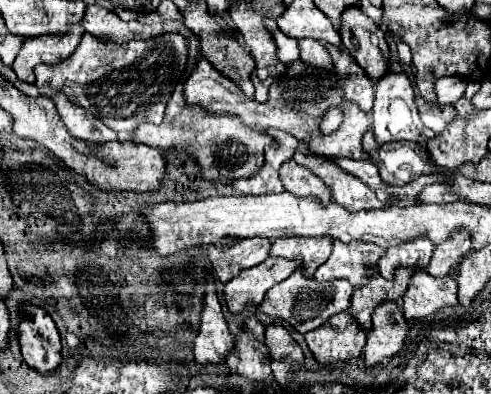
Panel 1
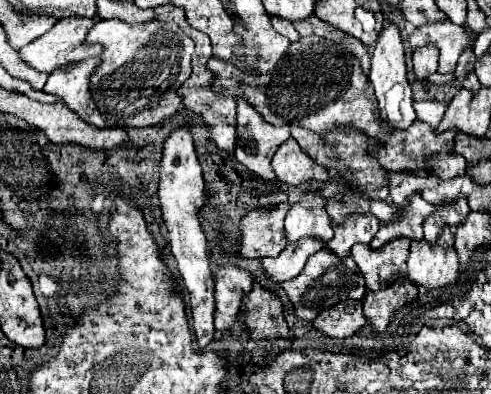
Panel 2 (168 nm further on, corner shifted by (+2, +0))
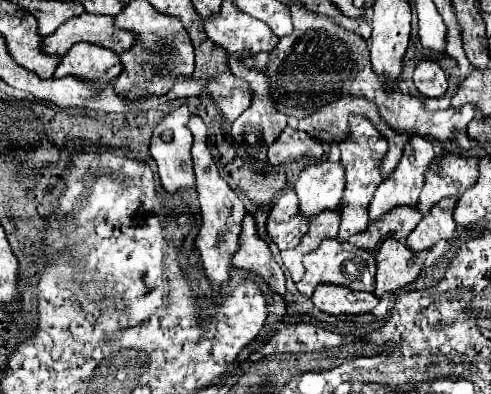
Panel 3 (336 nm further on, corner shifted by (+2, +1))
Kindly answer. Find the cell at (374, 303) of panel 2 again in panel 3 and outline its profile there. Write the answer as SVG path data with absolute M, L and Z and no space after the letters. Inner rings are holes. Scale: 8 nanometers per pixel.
M386 238L376 254L376 296L396 292L416 280L428 250L412 252L404 242Z

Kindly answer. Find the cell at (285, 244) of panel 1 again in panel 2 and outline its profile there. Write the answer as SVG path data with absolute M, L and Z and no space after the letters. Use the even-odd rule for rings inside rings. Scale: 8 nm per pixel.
M320 191L306 193L298 203L290 207L284 219L284 233L288 243L296 243L300 237L314 237L324 241L332 239L332 223L324 211L324 197Z

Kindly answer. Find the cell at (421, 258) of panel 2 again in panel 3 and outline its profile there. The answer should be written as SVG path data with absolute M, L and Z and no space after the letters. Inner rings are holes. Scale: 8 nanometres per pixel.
M444 198L444 200L436 202L436 208L432 208L432 212L428 212L428 216L424 216L420 220L420 224L406 238L406 244L412 252L428 250L438 240L450 238L454 234L454 230L456 230L456 222L452 220L454 204L456 204L456 200Z

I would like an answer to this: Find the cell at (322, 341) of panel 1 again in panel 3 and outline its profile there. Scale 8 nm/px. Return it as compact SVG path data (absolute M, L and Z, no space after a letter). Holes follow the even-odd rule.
M320 284L312 294L312 302L318 310L328 314L362 314L374 310L380 302L372 292L356 292L350 288L340 288L336 284Z

